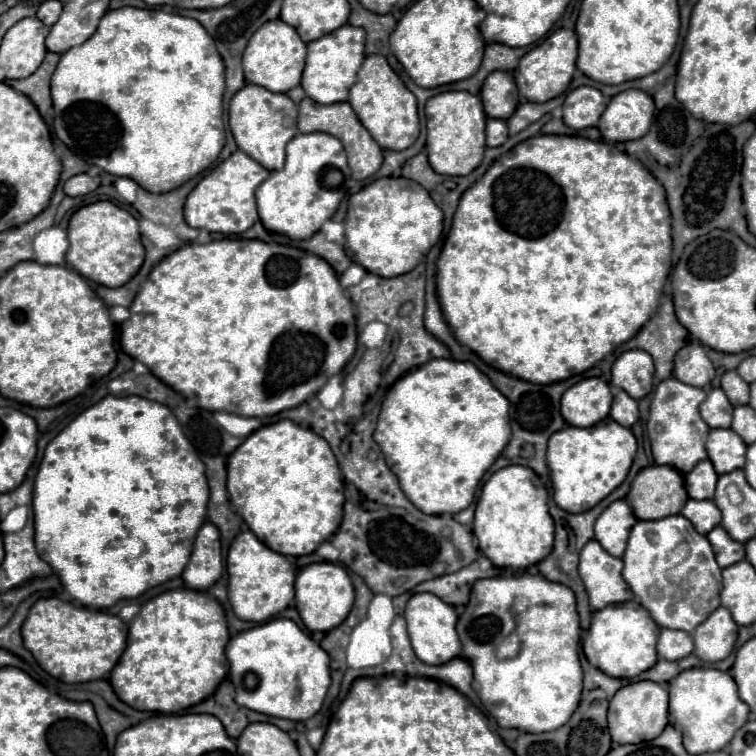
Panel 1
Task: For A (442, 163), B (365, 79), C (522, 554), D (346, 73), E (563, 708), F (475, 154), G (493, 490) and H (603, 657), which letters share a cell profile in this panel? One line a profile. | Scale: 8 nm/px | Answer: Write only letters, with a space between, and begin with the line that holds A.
A F
B
C G
D
E
H

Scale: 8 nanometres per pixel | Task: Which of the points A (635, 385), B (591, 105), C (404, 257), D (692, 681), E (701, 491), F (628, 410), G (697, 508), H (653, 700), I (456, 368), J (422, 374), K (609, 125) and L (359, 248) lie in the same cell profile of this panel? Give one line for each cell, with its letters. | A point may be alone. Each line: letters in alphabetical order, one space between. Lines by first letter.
A
B
C L
D
E
F
G
H
I J
K

